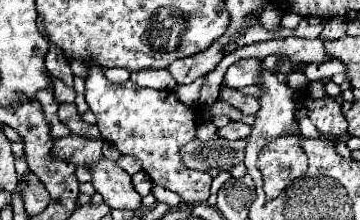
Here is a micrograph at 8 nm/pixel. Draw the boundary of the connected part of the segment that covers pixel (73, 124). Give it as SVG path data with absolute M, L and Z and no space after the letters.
M60 104L58 118L60 118L62 124L66 124L66 126L70 128L70 132L74 132L74 134L78 134L78 136L92 138L92 140L100 140L100 138L102 138L96 126L90 126L90 124L86 124L86 122L80 118L80 114L78 114L78 110L76 110L74 104Z

